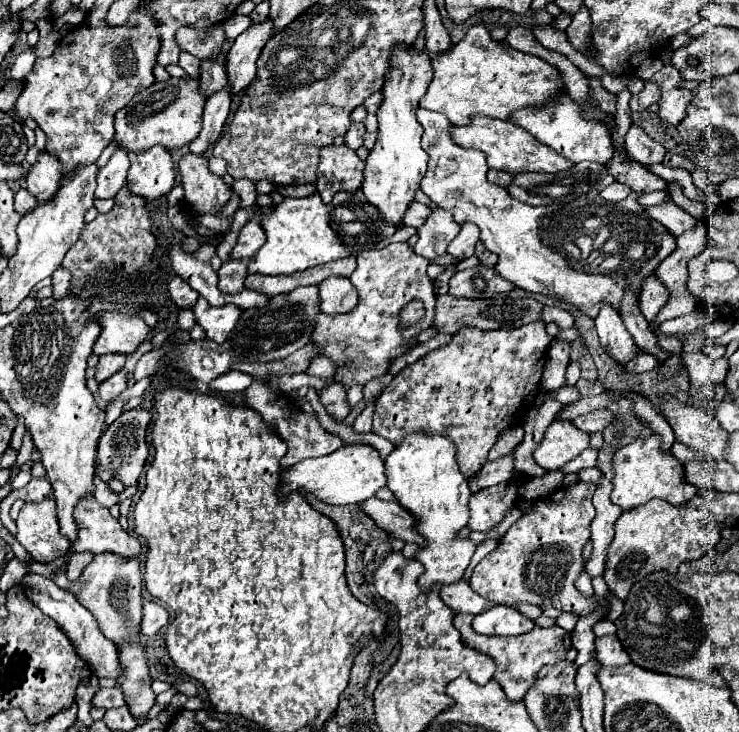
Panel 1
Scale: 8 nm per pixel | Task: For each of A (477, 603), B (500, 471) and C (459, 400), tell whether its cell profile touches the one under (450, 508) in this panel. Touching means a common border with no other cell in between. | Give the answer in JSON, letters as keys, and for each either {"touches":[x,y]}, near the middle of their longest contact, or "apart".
{"A":{"touches":[452,582]},"B":{"touches":[469,487]},"C":{"touches":[446,437]}}

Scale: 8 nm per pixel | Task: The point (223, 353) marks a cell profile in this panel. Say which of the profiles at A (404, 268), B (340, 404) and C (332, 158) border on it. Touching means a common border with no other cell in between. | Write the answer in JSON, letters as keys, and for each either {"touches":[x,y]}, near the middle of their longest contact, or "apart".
{"A":{"touches":[314,327]},"B":"apart","C":"apart"}

